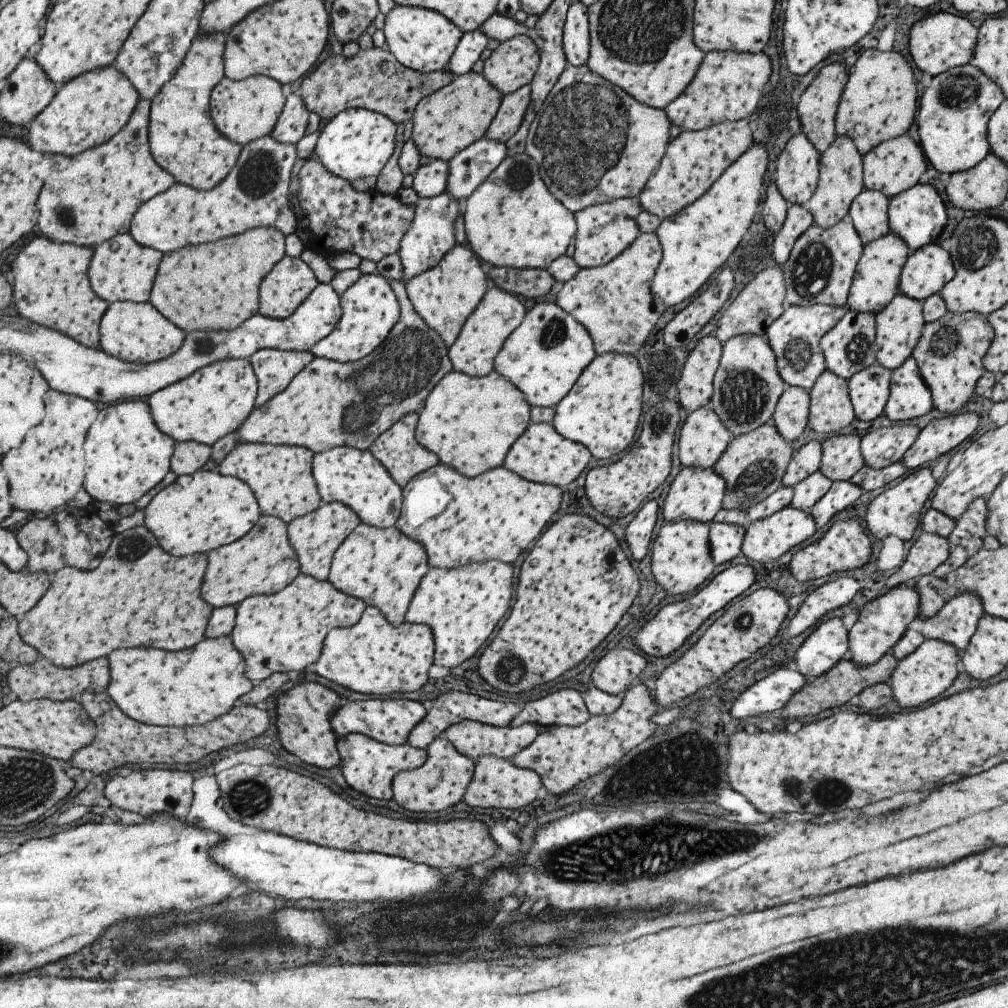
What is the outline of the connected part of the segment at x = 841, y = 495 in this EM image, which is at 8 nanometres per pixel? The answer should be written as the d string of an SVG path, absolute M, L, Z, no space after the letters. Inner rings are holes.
M849 480L833 481L830 490L808 511L816 521L816 526L826 526L835 514L852 506L864 491Z

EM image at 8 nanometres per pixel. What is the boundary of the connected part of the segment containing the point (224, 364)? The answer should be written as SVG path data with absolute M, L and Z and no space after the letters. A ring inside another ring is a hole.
M224 359L157 390L148 397L148 406L156 426L176 443L196 441L211 447L250 416L256 397L257 376L250 359Z

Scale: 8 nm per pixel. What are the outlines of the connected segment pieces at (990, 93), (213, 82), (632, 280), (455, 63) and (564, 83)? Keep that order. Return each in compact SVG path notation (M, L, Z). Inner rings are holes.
M970 63L933 77L920 96L922 102L914 123L925 158L940 173L952 174L975 167L990 152L987 122L1004 99L1000 87Z
M199 33L188 49L182 64L176 69L174 76L156 93L151 100L149 122L149 147L154 160L166 172L170 172L176 183L201 190L212 190L234 168L242 145L228 140L216 128L210 112L212 89L225 77L223 52L227 33Z
M640 233L624 252L608 261L607 265L580 269L576 276L567 280L558 292L556 304L587 328L597 355L607 352L633 355L644 346L644 342L650 336L650 332L654 330L656 322L668 308L664 301L653 295L651 291L651 282L662 257L663 252L658 235L656 233Z
M480 29L463 33L446 70L453 72L454 77L470 72L474 63L480 60L480 54L484 52L488 39Z
M567 64L558 82L551 88L547 99L534 115L525 142L525 152L539 164L539 171L546 188L570 212L575 213L595 204L638 197L665 155L666 147L672 139L671 125L672 122L665 110L642 104L623 88L593 73L587 65Z

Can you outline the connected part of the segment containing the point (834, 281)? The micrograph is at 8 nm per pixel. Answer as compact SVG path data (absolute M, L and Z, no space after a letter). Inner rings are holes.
M850 219L842 220L830 229L812 225L796 240L788 260L781 266L787 290L786 304L801 307L817 304L847 307L855 268L862 256L864 245Z

